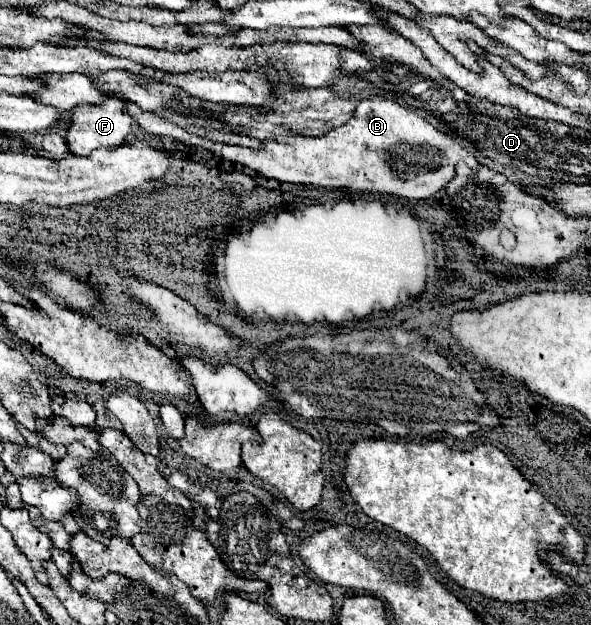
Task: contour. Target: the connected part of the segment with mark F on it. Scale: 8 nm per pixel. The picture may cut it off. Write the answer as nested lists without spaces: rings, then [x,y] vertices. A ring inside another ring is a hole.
[[[110,97],[100,105],[78,105],[72,113],[72,125],[66,135],[68,149],[78,157],[90,155],[94,149],[100,149],[100,147],[114,149],[124,143],[126,135],[130,133],[130,127],[132,127],[132,119],[130,115],[124,115],[124,105],[120,97]]]

